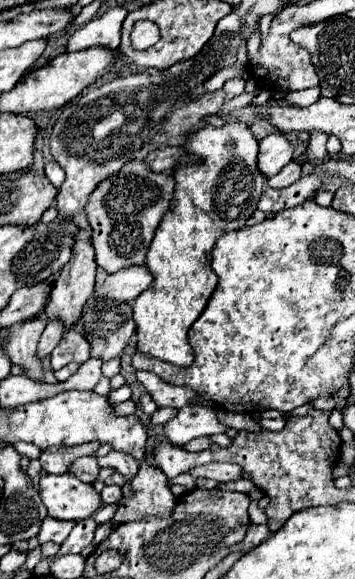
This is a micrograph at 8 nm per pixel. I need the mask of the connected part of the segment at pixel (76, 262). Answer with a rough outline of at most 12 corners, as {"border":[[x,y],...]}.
{"border":[[91,228],[75,236],[43,310],[65,328],[79,322],[95,288]]}

